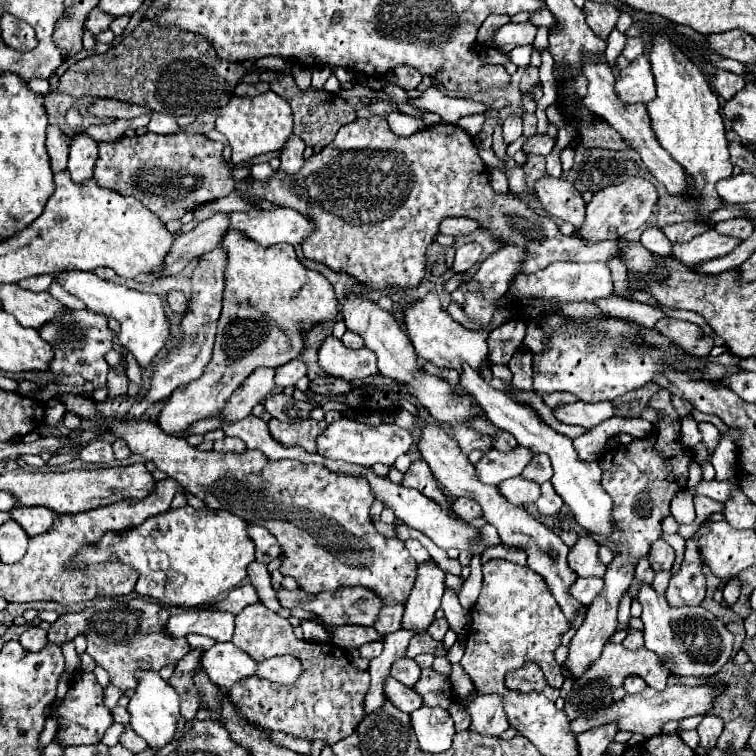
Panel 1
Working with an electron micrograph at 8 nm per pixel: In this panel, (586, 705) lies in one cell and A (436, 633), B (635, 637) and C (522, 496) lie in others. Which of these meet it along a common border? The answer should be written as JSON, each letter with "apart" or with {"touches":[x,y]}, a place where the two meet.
{"A":"apart","B":{"touches":[631,649]},"C":"apart"}

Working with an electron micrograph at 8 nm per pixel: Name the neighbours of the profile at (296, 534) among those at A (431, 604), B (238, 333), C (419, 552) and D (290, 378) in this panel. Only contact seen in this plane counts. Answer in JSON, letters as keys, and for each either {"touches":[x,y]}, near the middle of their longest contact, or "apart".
{"A":{"touches":[413,583]},"B":{"touches":[166,432]},"C":{"touches":[409,553]},"D":"apart"}

